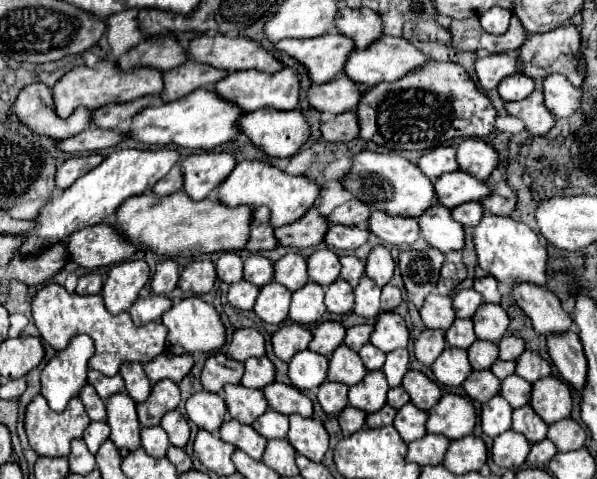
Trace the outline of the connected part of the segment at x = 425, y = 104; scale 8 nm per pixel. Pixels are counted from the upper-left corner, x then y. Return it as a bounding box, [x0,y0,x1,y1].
[356,62,496,150]

